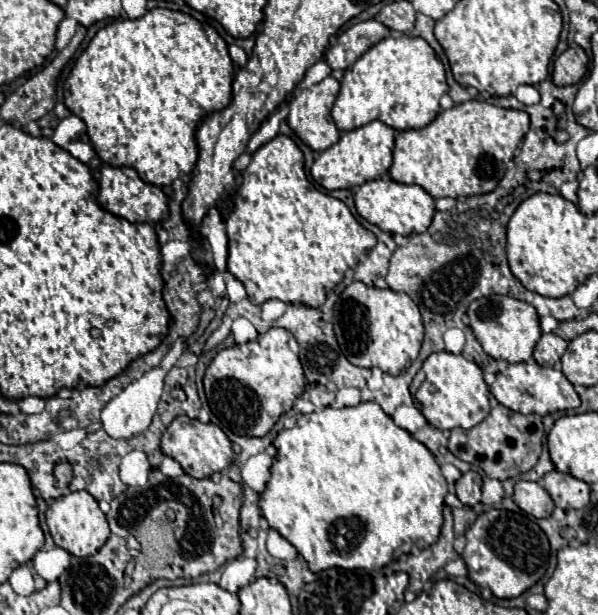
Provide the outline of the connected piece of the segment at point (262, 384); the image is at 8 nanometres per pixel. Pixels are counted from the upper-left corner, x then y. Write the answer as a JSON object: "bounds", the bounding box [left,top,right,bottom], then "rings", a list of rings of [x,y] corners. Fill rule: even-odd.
{"bounds":[204,328,304,436],"rings":[[[270,328],[248,344],[218,352],[204,374],[204,390],[214,416],[224,428],[240,436],[266,436],[282,412],[288,412],[294,400],[302,396],[304,386],[298,342],[284,328]]]}

